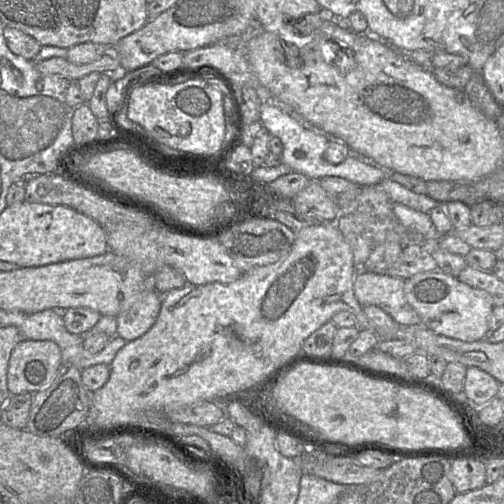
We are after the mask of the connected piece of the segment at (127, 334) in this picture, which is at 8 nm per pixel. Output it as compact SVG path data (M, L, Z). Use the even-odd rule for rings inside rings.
M144 289L128 298L117 317L117 335L126 341L144 335L156 322L162 296L155 289Z

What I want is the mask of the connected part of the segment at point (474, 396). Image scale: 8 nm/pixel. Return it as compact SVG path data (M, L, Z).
M467 367L463 394L473 407L481 407L497 396L499 382L489 373L475 367Z

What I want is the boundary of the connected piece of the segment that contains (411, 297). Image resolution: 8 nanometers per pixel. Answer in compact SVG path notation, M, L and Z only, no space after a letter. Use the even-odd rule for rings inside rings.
M440 270L418 273L405 280L407 302L416 311L421 324L437 334L474 342L489 335L489 318L495 306L492 297L483 290L461 282Z

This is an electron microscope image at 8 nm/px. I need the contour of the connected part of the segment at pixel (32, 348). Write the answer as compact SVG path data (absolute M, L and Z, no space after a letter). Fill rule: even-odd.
M22 339L13 349L7 369L10 395L35 393L49 387L61 366L61 349L51 340Z

